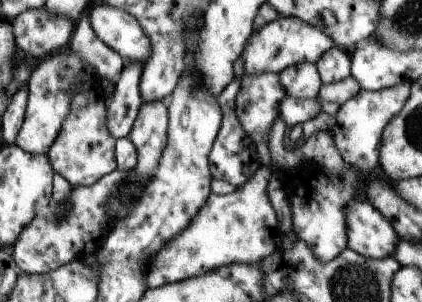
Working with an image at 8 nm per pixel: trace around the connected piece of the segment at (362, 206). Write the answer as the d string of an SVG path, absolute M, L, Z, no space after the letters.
M364 197L354 198L344 208L346 249L370 259L392 256L398 235L391 224Z

